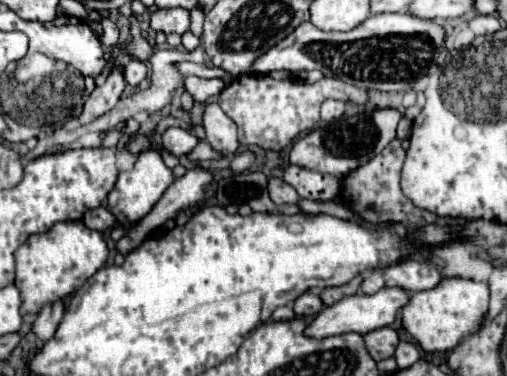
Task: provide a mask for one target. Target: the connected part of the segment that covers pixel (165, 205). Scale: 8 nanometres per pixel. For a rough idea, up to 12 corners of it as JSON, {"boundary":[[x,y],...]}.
{"boundary":[[201,166],[187,170],[117,250],[127,254],[151,230],[181,210],[197,206],[213,174]]}

